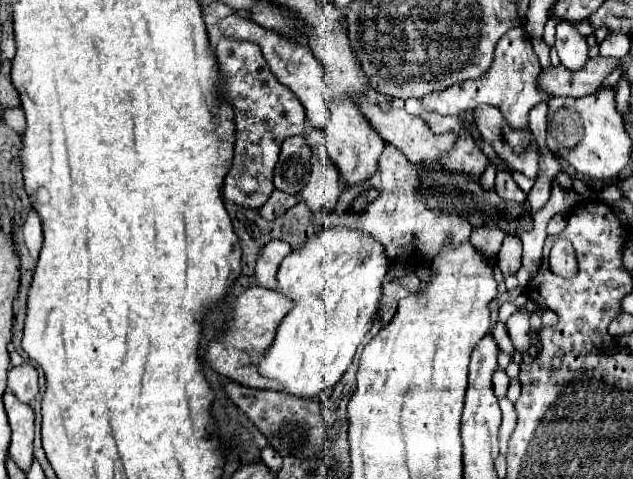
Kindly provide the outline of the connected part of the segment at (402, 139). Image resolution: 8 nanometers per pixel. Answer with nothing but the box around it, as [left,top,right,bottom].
[362,98,454,164]

